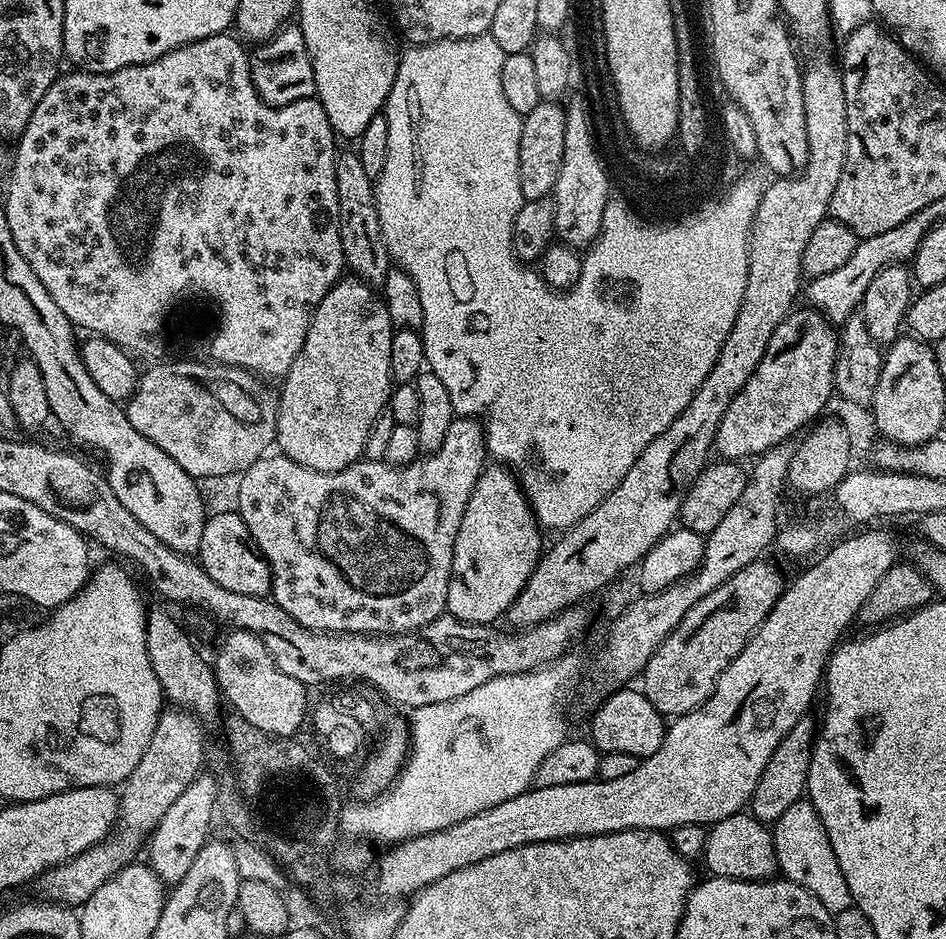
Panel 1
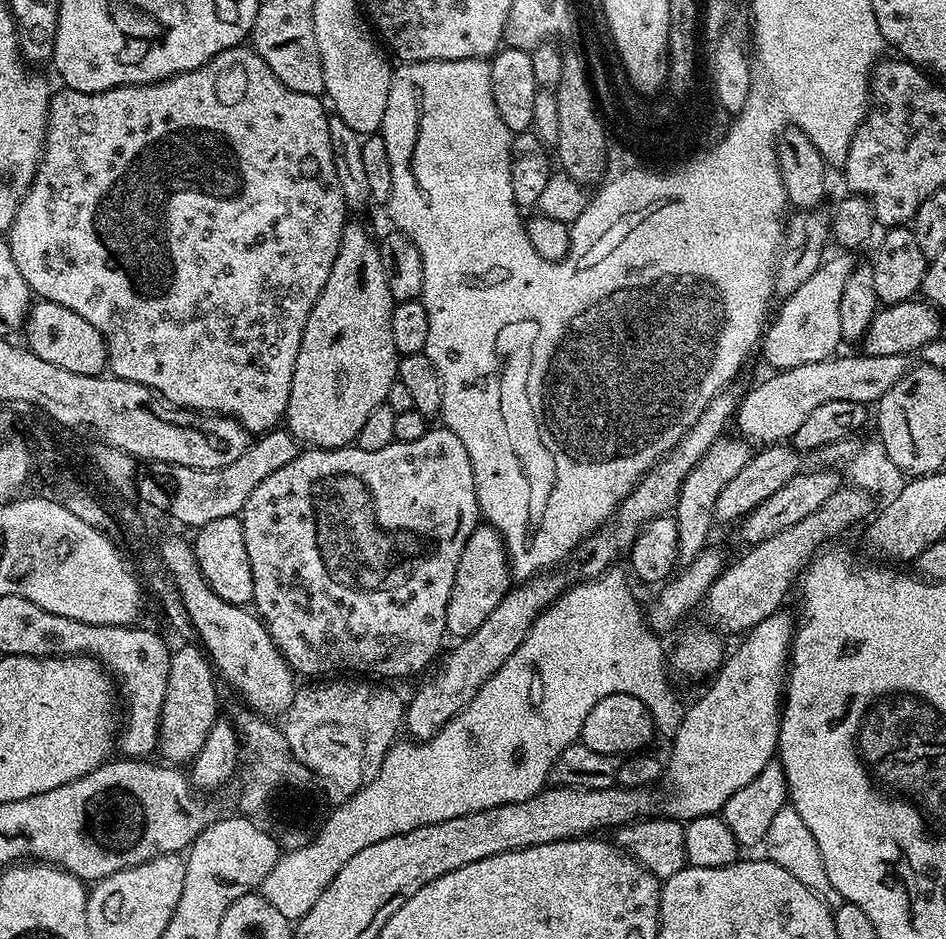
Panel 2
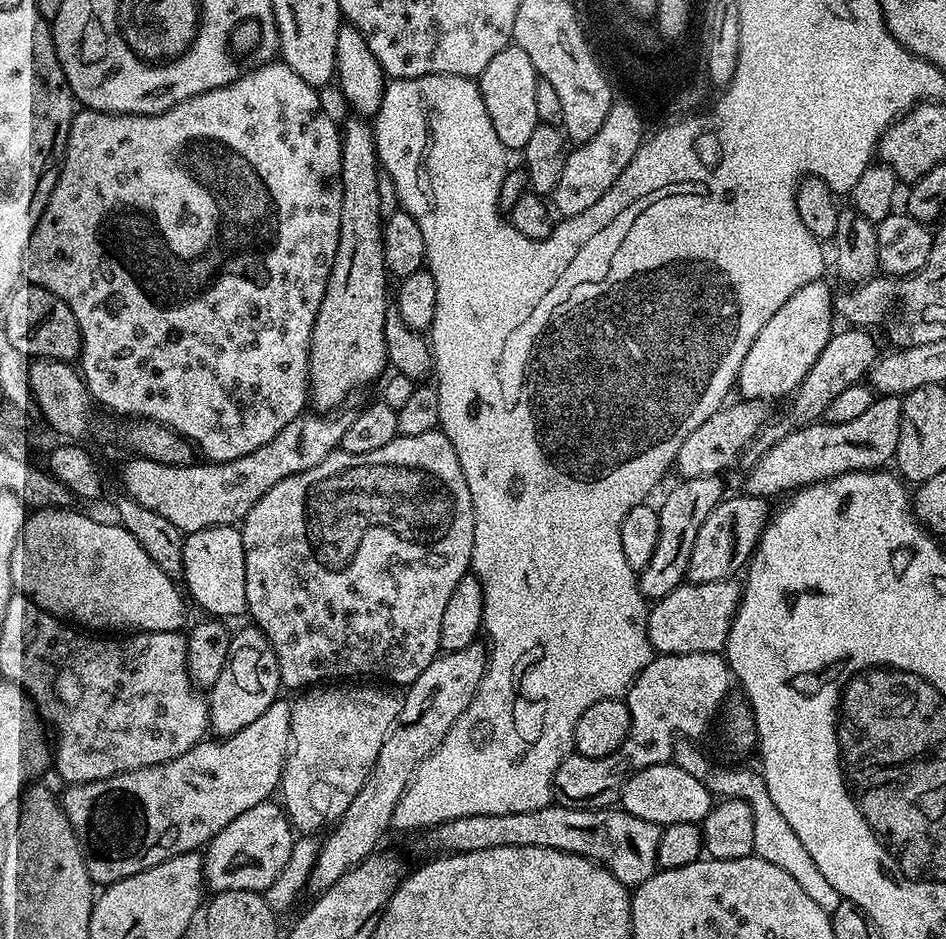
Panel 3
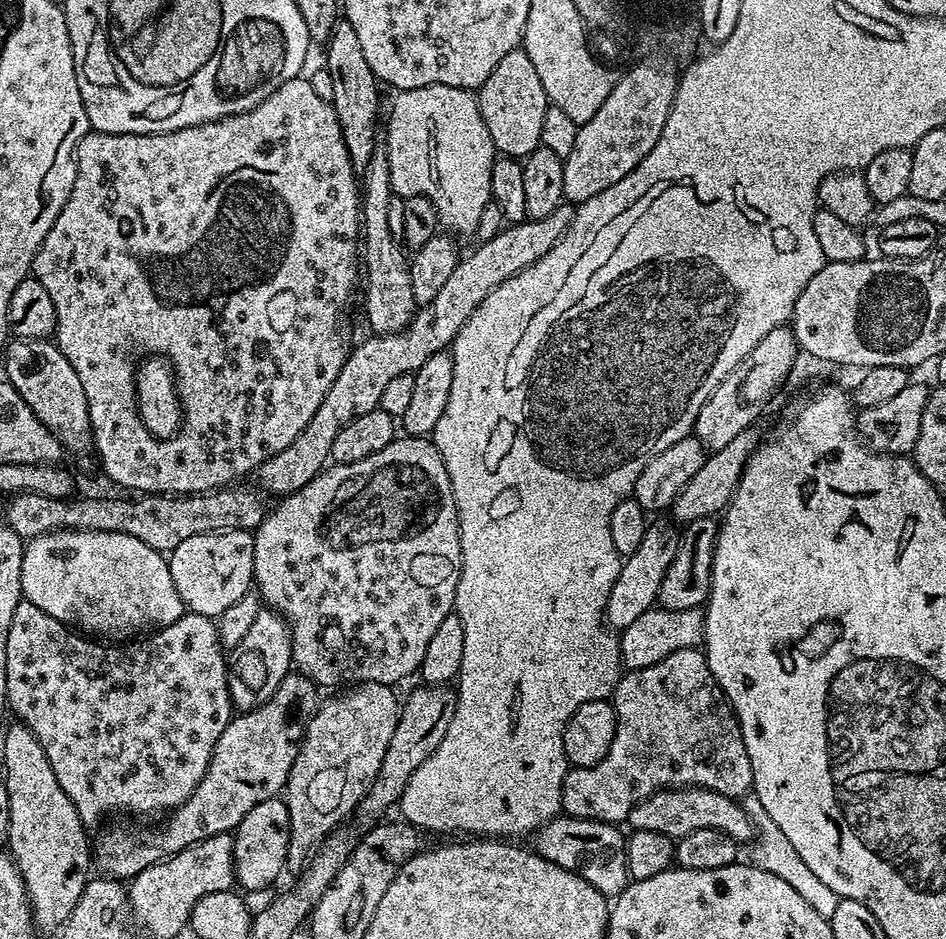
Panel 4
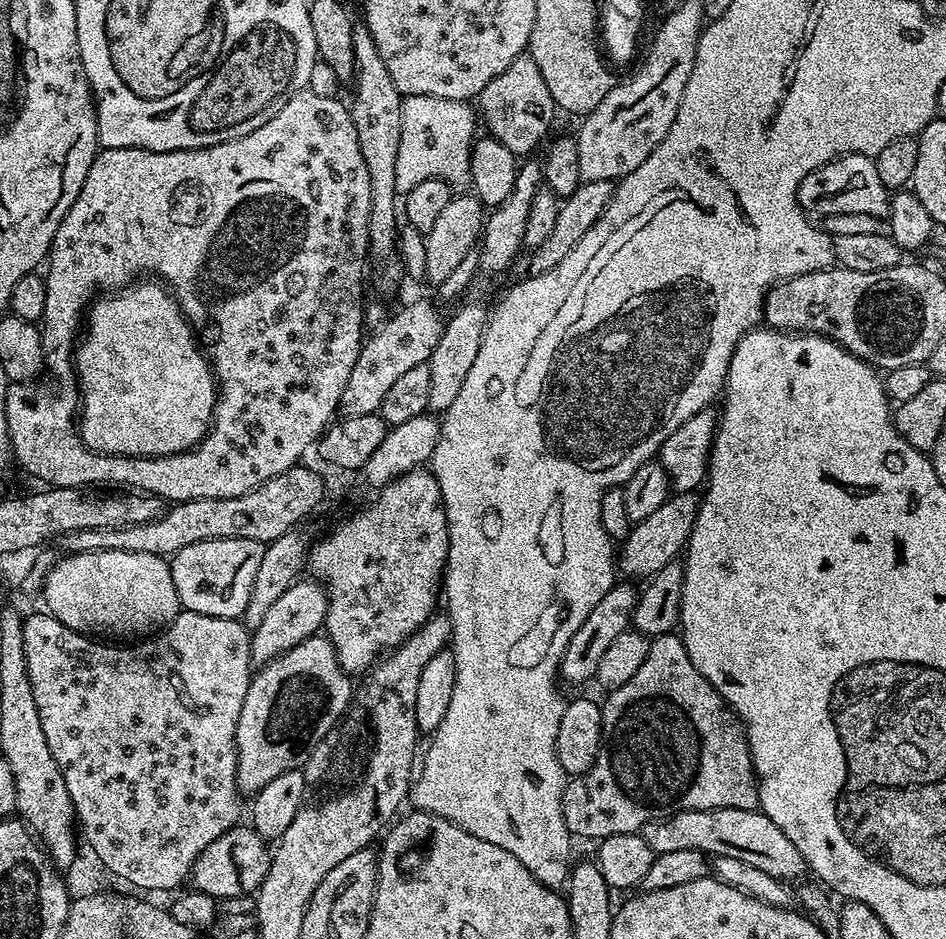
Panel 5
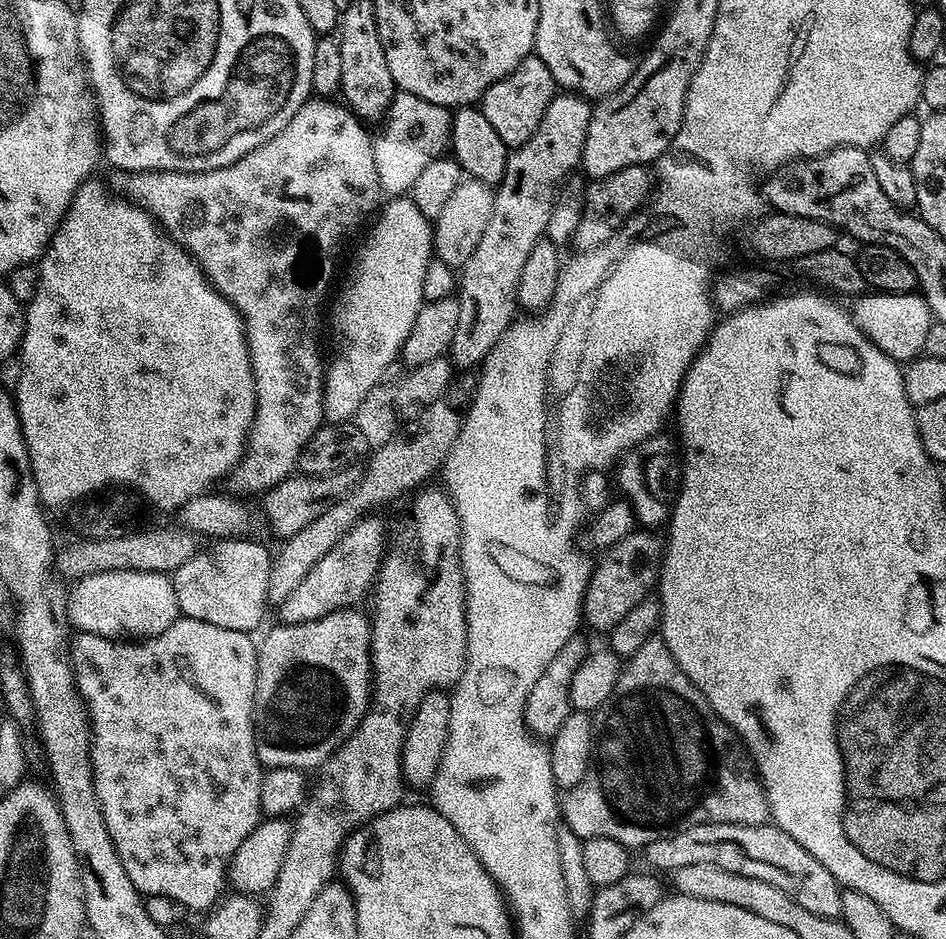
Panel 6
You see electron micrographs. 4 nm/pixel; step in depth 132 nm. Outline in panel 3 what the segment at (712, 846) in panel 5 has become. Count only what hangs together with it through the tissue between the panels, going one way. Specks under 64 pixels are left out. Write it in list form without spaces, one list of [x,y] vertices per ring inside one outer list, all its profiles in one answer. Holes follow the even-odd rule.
[[[671,762],[658,766],[646,766],[646,770],[638,770],[628,777],[624,789],[620,791],[619,807],[625,812],[634,814],[634,818],[646,818],[646,822],[654,822],[661,826],[690,822],[700,824],[712,808],[714,797],[712,793],[698,782],[691,774],[686,774],[676,764]]]

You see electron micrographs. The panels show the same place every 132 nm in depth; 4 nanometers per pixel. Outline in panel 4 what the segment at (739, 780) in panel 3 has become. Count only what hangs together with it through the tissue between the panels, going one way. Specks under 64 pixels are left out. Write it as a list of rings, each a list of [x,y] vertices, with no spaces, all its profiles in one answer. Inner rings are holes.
[[[754,794],[743,797],[742,807],[744,813],[752,820],[754,829],[754,839],[750,844],[752,847],[750,863],[758,870],[766,870],[766,874],[775,874],[776,877],[782,878],[804,901],[810,902],[810,906],[814,906],[814,910],[818,910],[818,914],[831,918],[834,909],[838,906],[840,896],[834,894],[834,890],[830,890],[830,886],[826,886],[826,882],[821,882],[814,875],[814,870],[810,870],[810,866],[806,866],[806,862],[802,862],[798,850],[794,850],[794,846],[786,839],[786,834],[782,830],[778,830],[774,818],[770,818],[770,814],[766,814],[766,806],[762,806],[762,802],[758,802],[758,798]]]

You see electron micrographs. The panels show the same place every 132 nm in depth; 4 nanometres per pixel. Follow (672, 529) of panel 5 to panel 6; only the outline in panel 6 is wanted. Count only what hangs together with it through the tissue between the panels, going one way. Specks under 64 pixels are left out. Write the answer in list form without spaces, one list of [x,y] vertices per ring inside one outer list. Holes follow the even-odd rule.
[[[635,530],[628,536],[622,538],[617,544],[609,547],[603,553],[600,564],[598,563],[592,569],[592,575],[588,577],[588,588],[584,591],[584,610],[582,620],[585,625],[589,624],[596,632],[611,633],[614,626],[618,626],[618,622],[622,622],[622,618],[626,618],[626,614],[630,614],[630,610],[634,610],[634,606],[638,606],[638,602],[649,599],[648,592],[657,587],[658,573],[660,571],[660,562],[664,558],[665,541],[656,537],[657,533],[652,530]]]

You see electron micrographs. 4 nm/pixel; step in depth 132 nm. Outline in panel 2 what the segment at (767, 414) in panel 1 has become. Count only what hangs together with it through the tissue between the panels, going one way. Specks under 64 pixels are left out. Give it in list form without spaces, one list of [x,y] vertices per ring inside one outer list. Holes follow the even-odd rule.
[[[731,435],[715,440],[710,450],[702,454],[698,466],[694,466],[690,474],[686,474],[686,482],[682,482],[682,490],[678,494],[678,502],[674,509],[680,551],[678,560],[681,565],[689,564],[709,543],[708,535],[711,534],[712,524],[714,525],[716,520],[716,503],[718,494],[722,494],[722,486],[726,486],[730,478],[735,478],[738,470],[742,470],[742,466],[746,466],[754,455],[753,449],[743,439]]]

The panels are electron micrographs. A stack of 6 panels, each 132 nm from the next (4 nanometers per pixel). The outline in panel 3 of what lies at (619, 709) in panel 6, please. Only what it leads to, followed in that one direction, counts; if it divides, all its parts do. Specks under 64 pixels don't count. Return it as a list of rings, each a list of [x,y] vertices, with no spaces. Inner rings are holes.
[[[719,652],[657,655],[630,685],[631,695],[652,696],[652,700],[640,700],[631,705],[632,721],[626,742],[622,742],[617,752],[602,758],[586,758],[579,754],[566,757],[552,779],[553,801],[563,808],[613,807],[632,773],[646,770],[646,766],[669,763],[679,736],[697,738],[711,726],[712,719],[715,716],[717,719],[729,699],[728,680],[728,661]]]

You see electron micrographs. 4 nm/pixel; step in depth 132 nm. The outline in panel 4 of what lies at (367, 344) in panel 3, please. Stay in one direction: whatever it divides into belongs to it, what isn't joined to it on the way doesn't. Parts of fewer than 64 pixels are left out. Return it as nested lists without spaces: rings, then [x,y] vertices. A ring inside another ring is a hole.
[[[337,19],[336,25],[332,27],[332,33],[328,35],[326,41],[328,49],[324,52],[323,67],[328,70],[331,81],[334,82],[334,96],[331,100],[332,109],[338,118],[338,126],[342,126],[342,142],[346,142],[346,150],[352,159],[352,167],[363,170],[370,162],[370,158],[378,151],[378,132],[376,136],[376,123],[381,123],[382,108],[380,112],[380,91],[381,85],[376,79],[374,70],[366,62],[366,53],[362,51],[362,46],[358,39],[358,34],[354,34],[354,26],[346,19]]]

